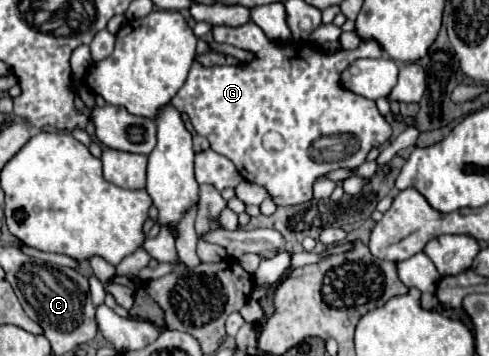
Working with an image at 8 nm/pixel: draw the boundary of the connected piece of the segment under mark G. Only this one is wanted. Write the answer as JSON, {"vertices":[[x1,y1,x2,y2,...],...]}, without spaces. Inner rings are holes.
{"vertices":[[247,22,245,26,239,26,239,28,216,26,212,29,212,35,213,39,218,43,239,46,241,49,253,52,255,60,251,60,251,62,245,64,245,66,211,66,211,68,207,68,207,66,203,66,203,64,199,64,199,62,193,62,193,66,191,66,191,70,189,70,189,76,187,76,187,80,185,80,185,84,183,84,183,88,173,96,171,104,173,104,177,110,181,110,181,112,185,112,185,114,189,116,189,120,191,120,195,132,201,134,201,136,205,136,205,138,209,140,211,150,215,150,215,152,221,154,221,156,227,156,227,158,237,166,239,174,241,174,247,182,255,182,255,184,263,186,263,188,269,192,271,200,273,200,277,206,295,206,295,204,311,202,311,200,313,200,313,184,315,184,319,178,323,178,325,174,329,174,329,172,333,172,333,170,339,170,339,168,357,168,357,166,361,166,361,164,365,162,365,158,367,158,367,154,369,154,371,148,379,148,381,144,385,144,385,142,391,138,391,126,389,126,387,120,379,114,375,102,373,102,373,100,367,100,367,98,363,98,363,96,357,96,357,94,345,90,339,82,335,82,335,78,339,78,339,74,349,66,349,62,353,62,353,60,357,60,357,58,381,58,381,56,383,56,383,50,381,50,381,46,379,46,377,42,373,42,373,40,363,40,357,50,339,50,337,54,327,54,325,50,315,48,311,42,301,42,301,44,299,44,299,42,291,42,291,44,283,44,283,46,281,46,281,44,273,44,273,42,267,40,267,36,263,34,263,30,261,30,257,24,253,24,253,22],[275,134,277,134,281,140,273,140]]}

